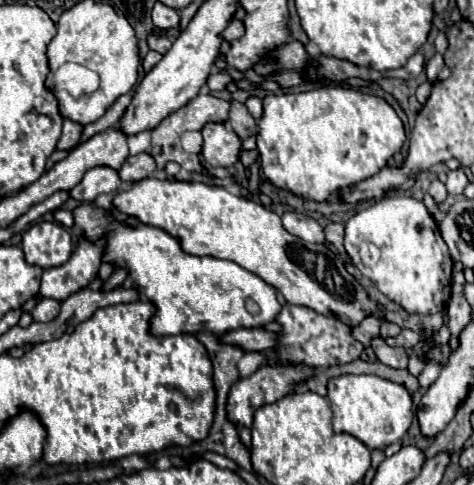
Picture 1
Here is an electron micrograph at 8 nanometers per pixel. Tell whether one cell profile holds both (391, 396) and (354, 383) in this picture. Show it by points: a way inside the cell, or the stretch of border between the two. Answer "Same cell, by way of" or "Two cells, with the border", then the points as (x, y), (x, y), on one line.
Same cell, by way of (383, 390)

